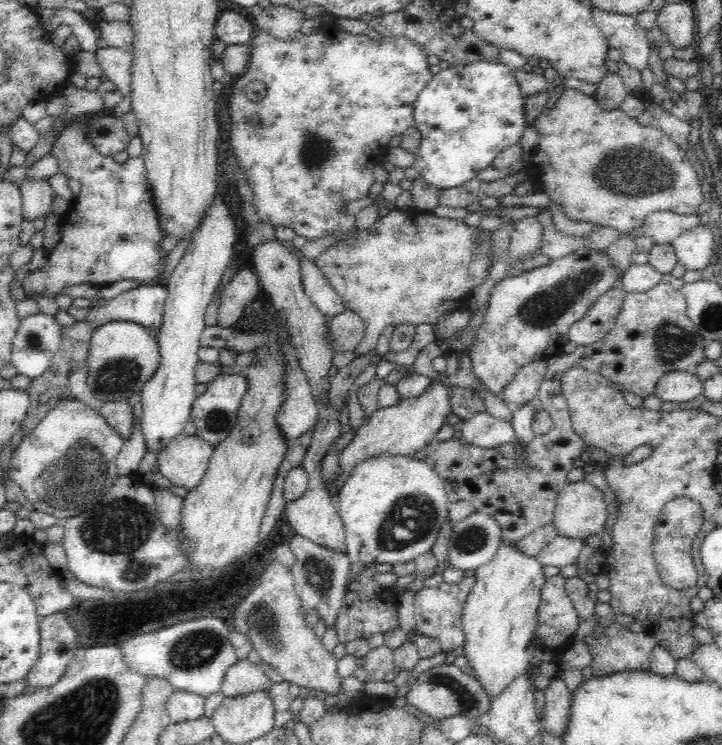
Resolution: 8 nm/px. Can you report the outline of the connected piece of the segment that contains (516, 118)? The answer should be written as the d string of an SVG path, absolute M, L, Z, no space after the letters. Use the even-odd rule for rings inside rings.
M501 60L454 64L434 75L414 102L414 126L422 137L413 162L418 174L439 189L454 188L476 178L503 148L520 143L526 128L525 100L514 71Z

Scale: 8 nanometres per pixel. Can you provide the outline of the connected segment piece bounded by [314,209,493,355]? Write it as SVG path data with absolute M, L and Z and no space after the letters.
M394 209L378 220L374 234L356 228L358 231L347 243L335 242L314 260L344 301L345 308L356 312L366 325L360 344L353 350L357 355L373 351L380 334L389 324L395 327L399 324L418 326L424 323L434 326L446 313L465 308L469 304L471 290L489 276L492 232L484 232L480 227L468 227L462 218L436 218L436 222L430 220L430 224L418 226L416 230L414 214L414 210Z

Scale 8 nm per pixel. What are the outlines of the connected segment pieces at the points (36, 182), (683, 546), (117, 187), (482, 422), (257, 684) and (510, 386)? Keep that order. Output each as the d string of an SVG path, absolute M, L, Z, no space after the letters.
M48 177L24 179L19 182L19 189L21 190L23 219L34 222L36 218L49 214L52 198L56 194L50 188Z
M678 497L668 501L658 513L654 525L654 559L659 577L670 588L676 590L690 589L698 580L698 571L691 554L692 540L704 524L704 509L696 500Z
M100 114L83 115L69 124L52 144L50 153L57 158L59 171L69 179L79 180L81 189L76 201L70 204L69 209L61 216L62 236L56 246L48 250L47 263L43 268L25 274L23 288L26 290L26 296L31 297L33 292L39 292L54 299L68 286L76 284L106 286L120 280L136 280L141 285L160 284L158 278L164 272L164 259L168 252L160 249L160 242L164 240L164 230L160 228L162 225L154 205L152 187L147 179L143 158L129 157L124 163L117 163L112 155L101 155L92 145L90 135L82 128L82 123L92 120L94 115Z
M486 411L463 420L461 431L466 443L478 447L495 448L516 439L511 422L491 416Z
M242 659L226 671L220 685L220 693L225 698L232 698L242 694L250 694L256 690L269 692L272 684L260 667L250 663L248 659Z
M542 358L521 366L502 390L500 398L511 408L536 399L547 371L546 361L547 358Z

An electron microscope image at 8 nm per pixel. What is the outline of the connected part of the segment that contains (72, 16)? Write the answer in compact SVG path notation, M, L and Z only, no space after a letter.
M60 8L55 11L55 16L48 23L43 23L46 32L51 33L56 27L66 24L72 27L81 49L87 52L96 52L98 34L94 26L82 18L82 14L71 9Z

